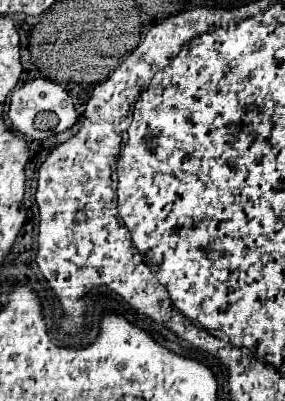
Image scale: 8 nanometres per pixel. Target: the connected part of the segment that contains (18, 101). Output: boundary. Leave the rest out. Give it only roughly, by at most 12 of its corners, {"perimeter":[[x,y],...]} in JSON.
{"perimeter":[[51,79],[11,95],[13,127],[33,141],[77,121],[69,93]]}

